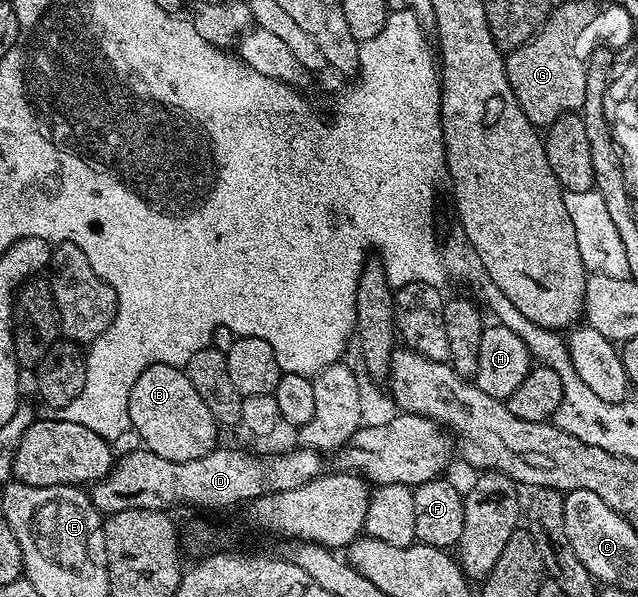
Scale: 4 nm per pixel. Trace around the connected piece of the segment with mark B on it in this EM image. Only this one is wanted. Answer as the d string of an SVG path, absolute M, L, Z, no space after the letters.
M154 364L146 368L146 372L142 372L138 380L134 380L134 388L130 388L128 411L130 412L130 427L134 434L136 430L137 436L144 441L141 442L143 449L156 453L162 460L185 462L206 456L211 450L217 449L218 423L216 418L210 412L210 408L206 408L202 396L198 396L194 384L190 384L187 373L179 366Z

